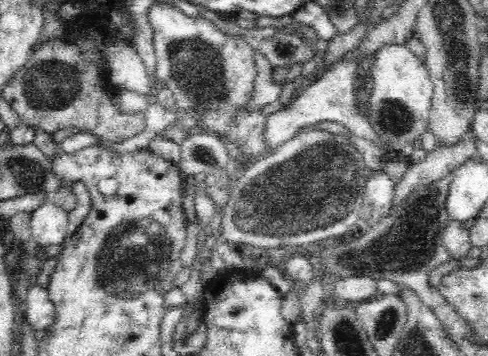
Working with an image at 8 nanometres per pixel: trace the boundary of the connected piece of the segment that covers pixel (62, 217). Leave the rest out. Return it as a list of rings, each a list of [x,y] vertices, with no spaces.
[[[50,198],[31,213],[30,229],[34,240],[42,246],[62,244],[66,239],[69,214]]]

